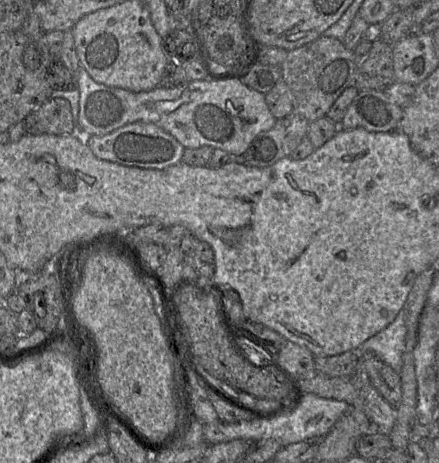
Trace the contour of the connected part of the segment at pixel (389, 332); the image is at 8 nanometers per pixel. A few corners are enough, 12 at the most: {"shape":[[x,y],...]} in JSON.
{"shape":[[403,307],[359,350],[394,371],[403,367],[407,327]]}

